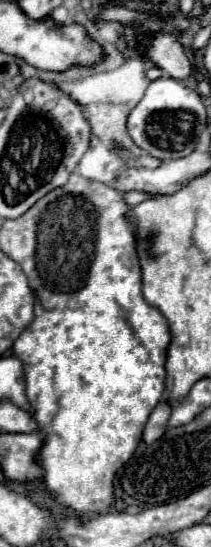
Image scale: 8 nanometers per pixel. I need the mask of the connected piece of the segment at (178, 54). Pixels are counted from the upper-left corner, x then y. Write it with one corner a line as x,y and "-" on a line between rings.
158,31
148,45
148,57
160,69
164,69
172,79
186,81
192,73
192,65
184,53
182,43
178,41
176,33

